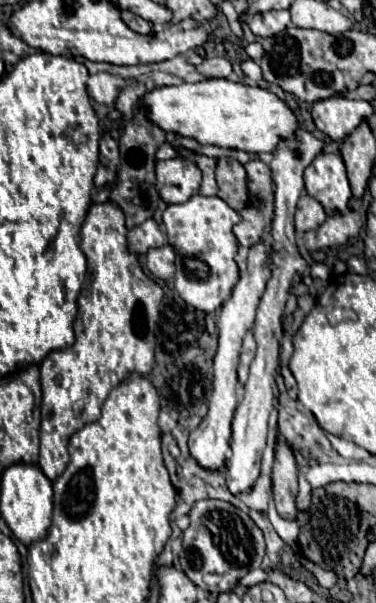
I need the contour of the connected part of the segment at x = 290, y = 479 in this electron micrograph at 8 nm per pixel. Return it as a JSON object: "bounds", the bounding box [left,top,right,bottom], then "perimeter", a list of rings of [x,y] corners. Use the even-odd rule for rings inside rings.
{"bounds":[272,444,298,520],"perimeter":[[[276,444],[276,458],[272,468],[272,490],[274,490],[274,504],[282,518],[294,520],[296,518],[296,496],[298,496],[298,466],[294,460],[292,450],[284,444]]]}

